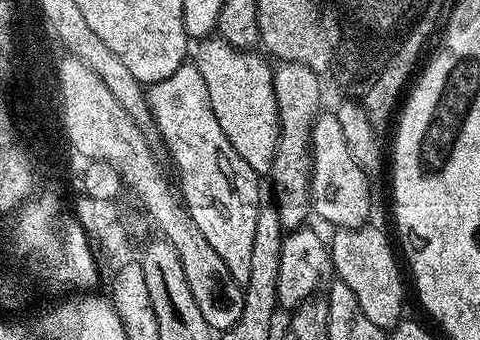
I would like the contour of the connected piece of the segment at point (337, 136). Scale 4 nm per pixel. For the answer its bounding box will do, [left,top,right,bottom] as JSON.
[311,113,371,230]

